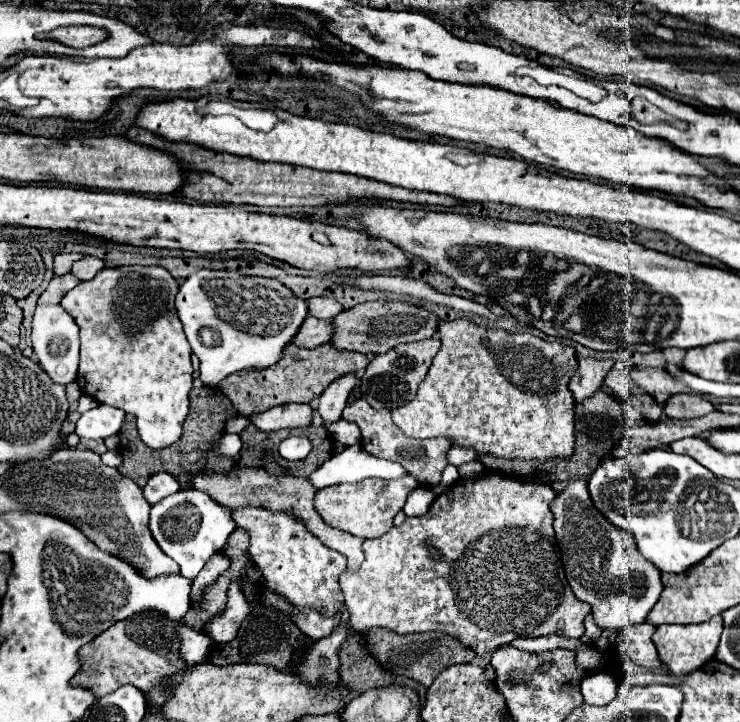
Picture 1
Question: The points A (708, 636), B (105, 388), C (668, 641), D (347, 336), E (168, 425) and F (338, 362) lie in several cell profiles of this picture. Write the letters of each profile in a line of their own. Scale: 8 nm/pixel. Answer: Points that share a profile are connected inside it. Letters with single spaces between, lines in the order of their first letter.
A C
B E
D
F

